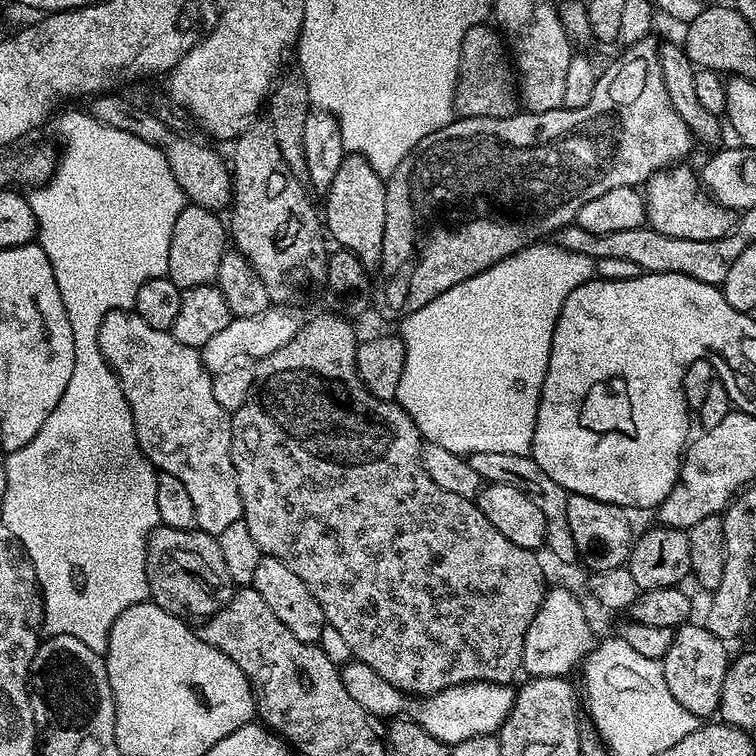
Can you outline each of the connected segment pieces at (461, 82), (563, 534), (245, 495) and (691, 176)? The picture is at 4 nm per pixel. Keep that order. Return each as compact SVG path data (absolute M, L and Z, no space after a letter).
M487 23L466 30L466 38L462 38L454 108L461 117L506 118L518 111L518 80L514 75L514 65L501 33Z
M473 452L467 457L470 466L480 475L481 481L494 484L513 484L522 490L530 498L534 498L534 503L538 505L538 510L546 518L546 538L544 539L547 551L552 551L552 556L556 560L561 560L564 564L576 564L578 557L574 546L574 533L570 530L570 521L566 518L566 502L569 493L538 462L533 460L531 455L522 454L498 454L497 452Z
M327 311L314 317L309 324L307 321L286 346L256 360L256 377L245 401L231 413L232 461L238 478L238 494L242 496L242 519L246 530L250 530L263 555L286 562L286 566L306 582L310 594L314 594L318 606L322 606L327 627L340 635L341 642L352 651L351 655L370 666L370 670L382 674L382 678L398 690L417 698L427 698L459 684L474 684L477 680L485 680L487 684L508 684L512 676L512 652L514 656L512 627L516 620L532 620L544 601L546 583L544 568L536 557L539 555L533 549L514 546L510 538L494 530L490 518L482 514L475 500L442 490L442 486L437 486L434 478L426 474L420 457L422 437L418 426L395 399L383 400L366 390L356 369L358 335L352 329L353 321L335 311Z
M672 166L651 176L643 189L644 205L648 211L647 227L670 238L717 240L732 231L738 216L731 208L724 208L702 187L697 173L685 166Z

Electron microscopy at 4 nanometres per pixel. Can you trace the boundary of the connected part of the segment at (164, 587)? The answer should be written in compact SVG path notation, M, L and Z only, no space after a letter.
M157 526L148 534L146 578L151 599L181 618L207 618L222 606L212 595L228 580L226 562L222 562L220 541L208 532L174 530Z

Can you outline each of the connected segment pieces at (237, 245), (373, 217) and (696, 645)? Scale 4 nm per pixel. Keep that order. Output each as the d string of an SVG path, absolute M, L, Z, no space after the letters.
M267 118L257 119L244 133L236 137L232 148L232 188L236 193L232 196L232 224L230 220L230 240L234 245L235 251L241 252L250 262L250 266L258 274L258 278L262 278L262 286L266 286L266 294L269 301L276 306L292 306L295 300L307 290L311 284L320 284L324 279L326 270L328 269L329 255L324 252L324 240L326 241L326 232L322 227L321 217L316 217L316 208L308 201L308 196L304 193L301 181L286 166L286 162L282 158L282 150L278 150L278 142L274 142L274 130L272 122Z
M349 153L345 155L325 195L324 226L329 237L333 237L341 249L355 253L368 270L379 267L381 260L386 222L385 183L364 156Z
M689 622L681 624L679 628L675 629L670 642L670 650L666 650L664 655L662 663L666 674L666 686L670 686L670 694L674 694L674 698L678 698L678 702L682 702L682 706L686 706L686 710L690 710L690 714L694 714L697 718L712 718L717 715L722 694L722 682L726 678L730 663L730 655L728 656L728 652L724 648L727 648L725 641L710 634L710 630L706 630L703 623Z

